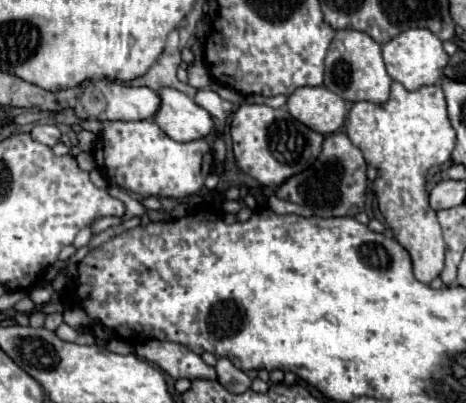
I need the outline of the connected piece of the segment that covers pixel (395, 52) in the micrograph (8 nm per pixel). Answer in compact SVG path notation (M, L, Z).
M410 28L382 46L382 56L386 62L386 72L392 80L400 82L406 90L418 90L428 84L436 84L442 78L442 70L448 62L448 54L442 42L426 28Z

